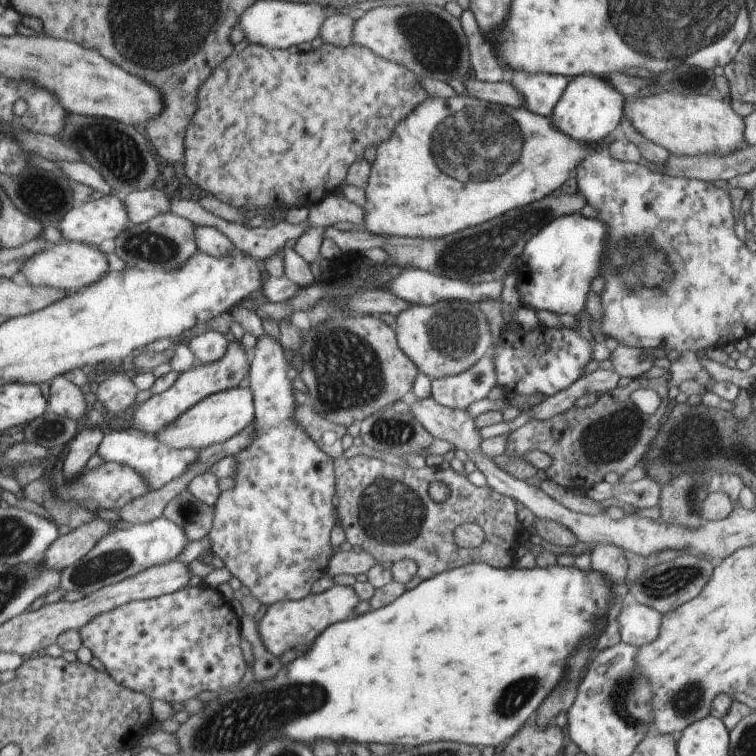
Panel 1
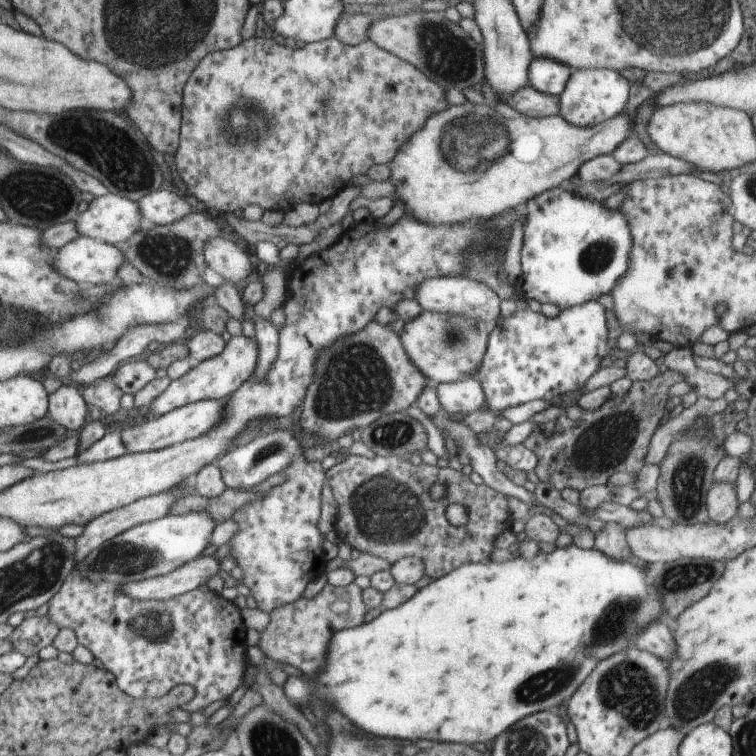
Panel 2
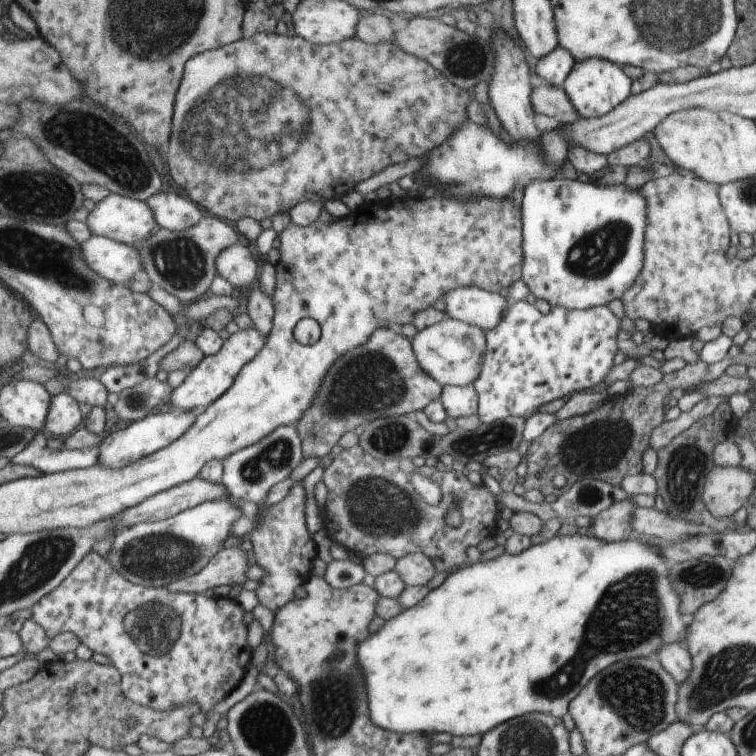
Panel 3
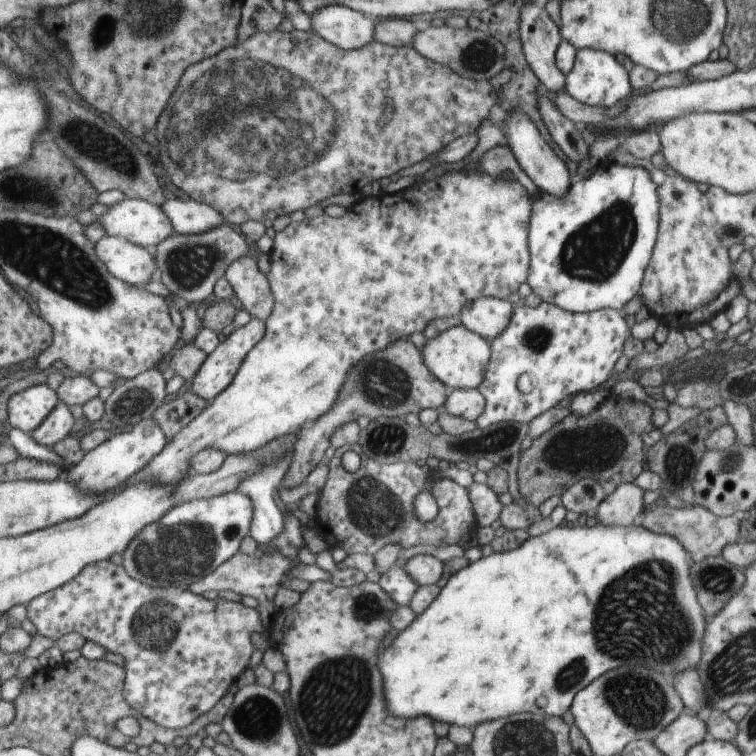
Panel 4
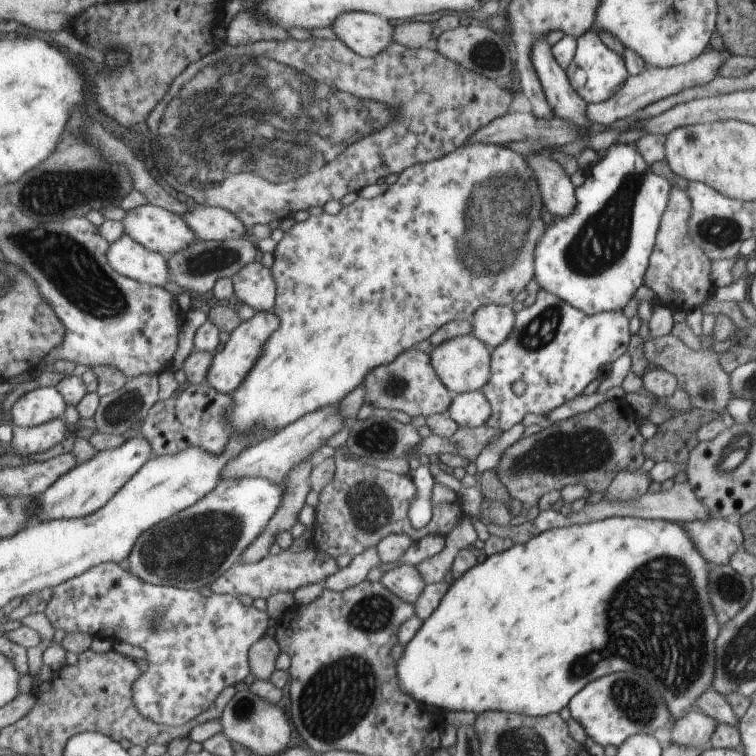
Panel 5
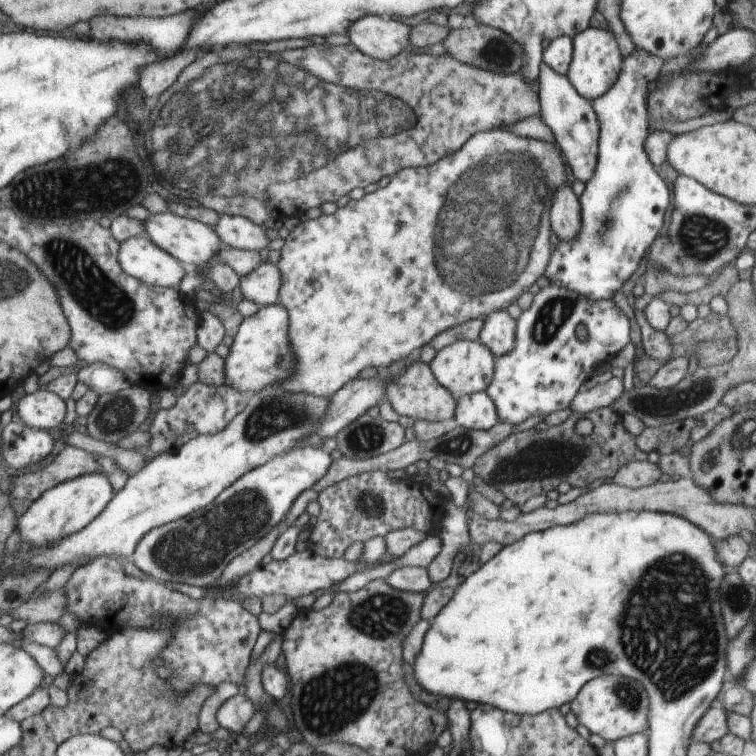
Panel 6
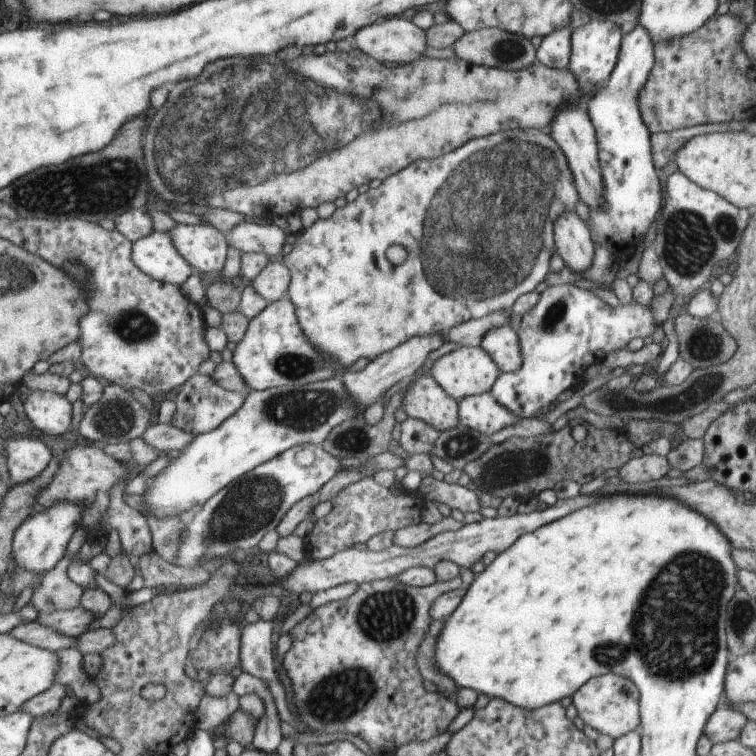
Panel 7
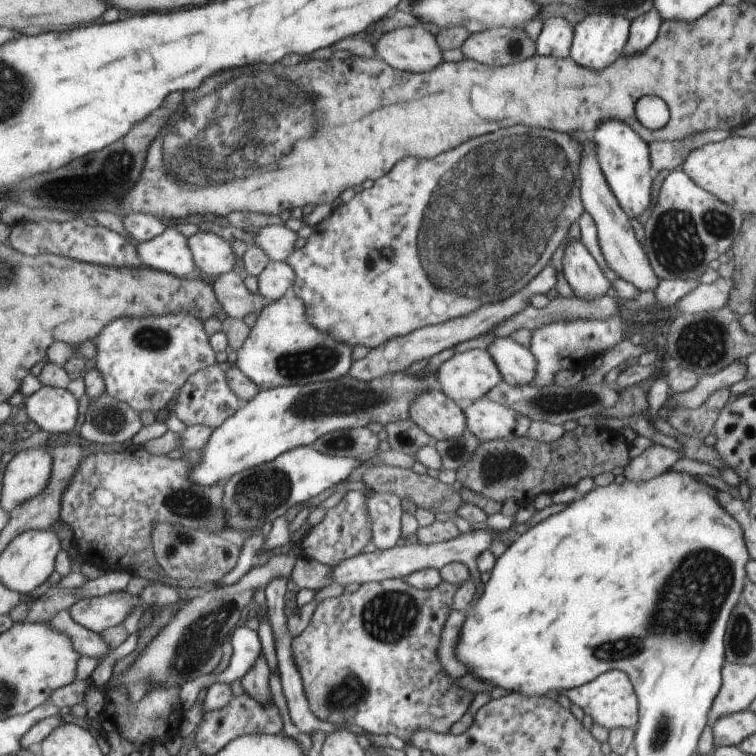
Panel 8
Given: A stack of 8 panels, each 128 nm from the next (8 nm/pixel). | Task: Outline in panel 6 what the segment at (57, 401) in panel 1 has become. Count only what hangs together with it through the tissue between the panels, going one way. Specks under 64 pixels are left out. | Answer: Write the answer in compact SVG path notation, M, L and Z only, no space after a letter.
M21 420L11 422L3 430L1 454L7 466L23 470L39 464L53 452L54 438L52 432L30 427Z

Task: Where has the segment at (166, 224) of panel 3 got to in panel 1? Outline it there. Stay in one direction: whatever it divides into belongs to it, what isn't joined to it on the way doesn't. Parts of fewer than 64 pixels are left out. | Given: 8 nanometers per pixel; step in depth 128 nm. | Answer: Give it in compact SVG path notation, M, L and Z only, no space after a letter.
M152 187L129 193L124 201L130 212L131 223L135 225L146 223L154 216L169 212L168 198L169 194L164 187Z

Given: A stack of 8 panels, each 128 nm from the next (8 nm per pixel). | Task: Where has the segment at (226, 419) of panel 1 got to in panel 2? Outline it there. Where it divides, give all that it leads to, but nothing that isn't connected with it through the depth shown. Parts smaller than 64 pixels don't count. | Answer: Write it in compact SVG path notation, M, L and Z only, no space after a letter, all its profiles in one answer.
M227 397L219 398L219 400L203 400L167 412L159 417L148 416L145 424L122 430L123 442L129 448L129 453L139 453L155 451L199 438L203 434L209 434L209 430L213 426L217 426L217 422L221 418L225 418L225 404L227 404Z

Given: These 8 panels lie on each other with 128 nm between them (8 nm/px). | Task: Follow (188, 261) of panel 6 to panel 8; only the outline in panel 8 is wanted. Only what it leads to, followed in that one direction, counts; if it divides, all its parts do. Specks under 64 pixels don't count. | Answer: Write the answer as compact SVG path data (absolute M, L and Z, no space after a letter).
M199 231L189 236L188 246L195 259L195 268L203 271L205 276L221 277L235 264L229 244L214 233Z

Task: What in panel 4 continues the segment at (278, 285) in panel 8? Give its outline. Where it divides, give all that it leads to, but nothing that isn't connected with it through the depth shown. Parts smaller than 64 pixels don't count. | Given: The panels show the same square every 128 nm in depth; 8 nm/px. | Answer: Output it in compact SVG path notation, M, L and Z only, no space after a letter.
M249 256L238 258L225 272L224 279L231 285L235 298L251 318L265 320L274 305L266 275Z

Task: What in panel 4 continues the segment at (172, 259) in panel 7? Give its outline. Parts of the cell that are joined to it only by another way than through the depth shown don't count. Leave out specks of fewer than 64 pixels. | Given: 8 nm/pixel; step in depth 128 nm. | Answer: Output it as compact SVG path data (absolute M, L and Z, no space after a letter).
M107 235L96 244L96 251L111 274L127 284L144 286L156 279L156 264L151 249L127 240Z

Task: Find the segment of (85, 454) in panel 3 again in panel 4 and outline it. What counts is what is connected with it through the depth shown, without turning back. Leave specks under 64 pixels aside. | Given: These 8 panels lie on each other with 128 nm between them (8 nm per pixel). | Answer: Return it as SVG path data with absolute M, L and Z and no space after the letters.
M12 427L7 434L11 444L19 452L19 457L49 461L54 465L61 466L64 465L64 462L69 461L69 459L59 457L53 449L47 448L40 442L37 442L32 433Z

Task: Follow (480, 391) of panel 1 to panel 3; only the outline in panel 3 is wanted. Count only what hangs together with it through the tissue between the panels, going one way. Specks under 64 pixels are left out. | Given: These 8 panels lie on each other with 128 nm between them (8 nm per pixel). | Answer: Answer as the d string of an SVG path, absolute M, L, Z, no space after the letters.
M471 384L462 387L444 386L440 401L445 414L454 419L477 413L478 393Z

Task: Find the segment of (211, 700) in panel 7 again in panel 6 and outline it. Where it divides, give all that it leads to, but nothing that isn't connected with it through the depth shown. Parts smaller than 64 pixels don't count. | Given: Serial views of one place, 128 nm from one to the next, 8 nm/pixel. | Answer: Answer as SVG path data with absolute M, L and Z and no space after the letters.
M245 694L233 695L226 699L215 712L217 726L225 728L232 736L239 734L244 724L254 713L250 699Z

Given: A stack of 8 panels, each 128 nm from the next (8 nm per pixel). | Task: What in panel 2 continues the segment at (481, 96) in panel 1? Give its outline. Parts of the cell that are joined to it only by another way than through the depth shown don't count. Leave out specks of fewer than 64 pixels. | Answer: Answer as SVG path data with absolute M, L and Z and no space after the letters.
M526 85L513 94L495 94L499 105L511 106L511 110L517 110L519 114L527 114L529 117L545 117L559 115L559 100L547 94L541 94Z

